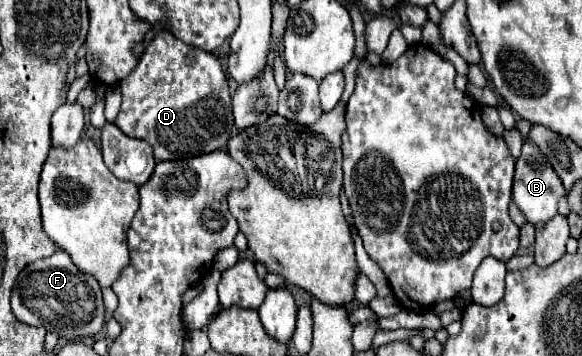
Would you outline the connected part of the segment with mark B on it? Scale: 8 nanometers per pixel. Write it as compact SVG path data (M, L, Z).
M523 142L521 156L517 158L517 168L515 168L515 182L513 182L513 202L519 206L523 216L527 218L529 224L539 226L549 222L557 214L557 202L565 196L563 182L547 162L547 158L535 148L531 142Z

